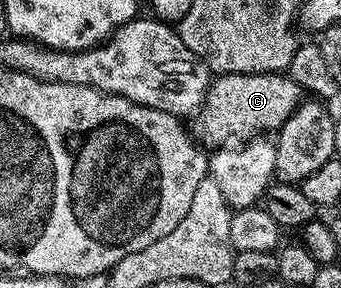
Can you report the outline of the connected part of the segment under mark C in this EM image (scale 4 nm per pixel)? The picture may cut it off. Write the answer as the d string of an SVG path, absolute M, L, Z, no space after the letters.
M277 71L268 73L222 73L214 76L205 92L201 108L195 114L195 137L202 146L217 151L234 137L237 143L258 135L269 135L297 110L303 91L287 75Z

